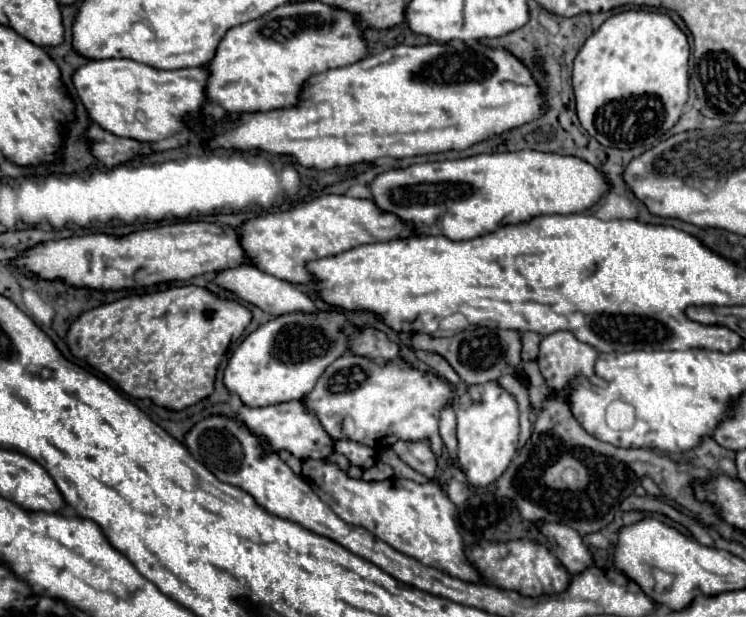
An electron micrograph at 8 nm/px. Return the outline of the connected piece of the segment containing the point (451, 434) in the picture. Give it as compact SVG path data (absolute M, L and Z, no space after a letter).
M446 404L440 412L440 436L442 442L446 444L446 448L450 450L450 456L454 458L454 466L458 466L456 462L456 416L450 404Z

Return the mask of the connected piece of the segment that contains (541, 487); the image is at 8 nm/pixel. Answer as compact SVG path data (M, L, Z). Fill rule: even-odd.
M536 360L522 362L518 372L528 380L530 402L538 410L538 420L530 444L524 446L510 468L496 482L496 496L510 498L522 518L530 522L560 522L570 526L580 536L600 532L614 520L620 504L634 494L636 478L652 478L662 494L678 504L696 504L690 482L696 478L676 472L676 464L658 450L650 448L616 448L588 436L570 414L570 408L560 398L550 398L546 382Z

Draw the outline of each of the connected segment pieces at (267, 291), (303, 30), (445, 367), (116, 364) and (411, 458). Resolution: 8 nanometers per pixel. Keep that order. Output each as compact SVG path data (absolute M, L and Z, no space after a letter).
M242 264L242 266L234 266L234 268L224 268L220 272L216 272L214 278L216 286L234 292L240 300L250 302L254 306L258 306L260 310L272 314L272 316L284 316L284 314L292 314L292 312L304 312L304 314L316 314L318 308L316 304L294 284L280 280L276 276L270 276L250 264Z
M290 2L262 18L230 28L220 40L214 58L204 66L208 70L206 102L236 114L294 106L302 84L310 76L354 64L366 56L366 44L360 38L356 20L356 16L322 2Z
M414 350L416 358L424 364L428 364L436 374L440 374L442 378L446 378L448 382L460 382L460 376L456 374L448 362L438 354L430 354L430 352L422 352L422 350Z
M174 286L164 292L126 296L112 304L84 312L68 328L66 342L74 358L86 360L88 366L108 376L128 396L136 400L148 398L166 410L178 412L212 394L218 364L224 360L230 342L244 334L244 328L250 324L250 320L252 314L236 302L216 298L198 286Z
M398 442L392 446L392 450L398 454L398 458L402 462L406 462L410 468L414 468L416 472L434 478L436 472L436 456L432 454L428 442L418 442L418 444L406 444L406 442Z

